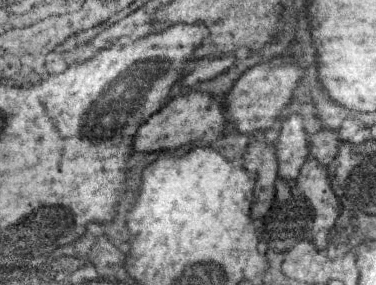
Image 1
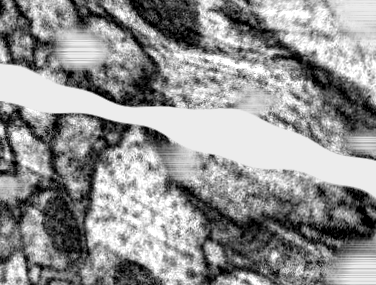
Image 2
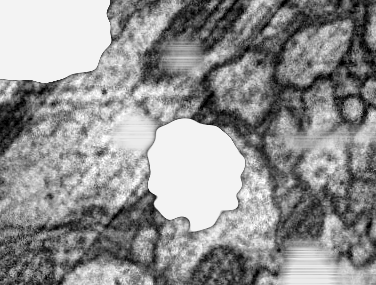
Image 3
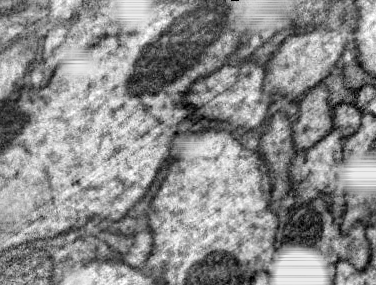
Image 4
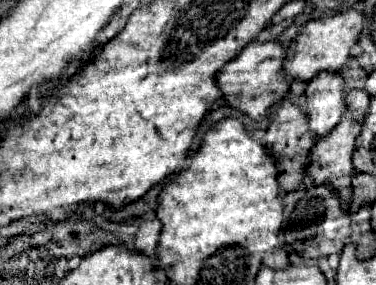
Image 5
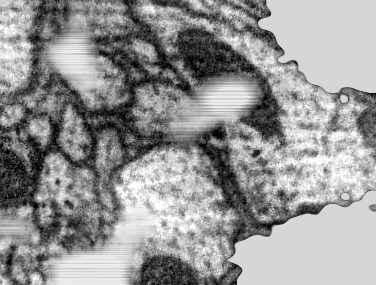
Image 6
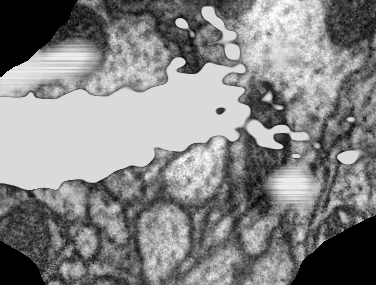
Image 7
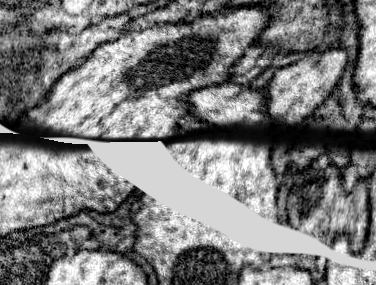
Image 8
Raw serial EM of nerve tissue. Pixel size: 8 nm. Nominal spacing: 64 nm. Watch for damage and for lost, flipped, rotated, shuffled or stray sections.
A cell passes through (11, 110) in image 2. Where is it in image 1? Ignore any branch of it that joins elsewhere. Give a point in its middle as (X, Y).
(324, 144)

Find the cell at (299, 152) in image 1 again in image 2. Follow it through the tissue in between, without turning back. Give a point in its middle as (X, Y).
(49, 72)

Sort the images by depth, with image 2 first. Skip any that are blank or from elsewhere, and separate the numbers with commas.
2, 5, 3, 4, 8, 6, 7, 1

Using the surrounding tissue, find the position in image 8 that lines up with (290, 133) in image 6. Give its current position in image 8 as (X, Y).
(93, 130)

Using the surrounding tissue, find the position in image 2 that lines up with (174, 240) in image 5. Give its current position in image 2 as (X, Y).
(193, 265)

